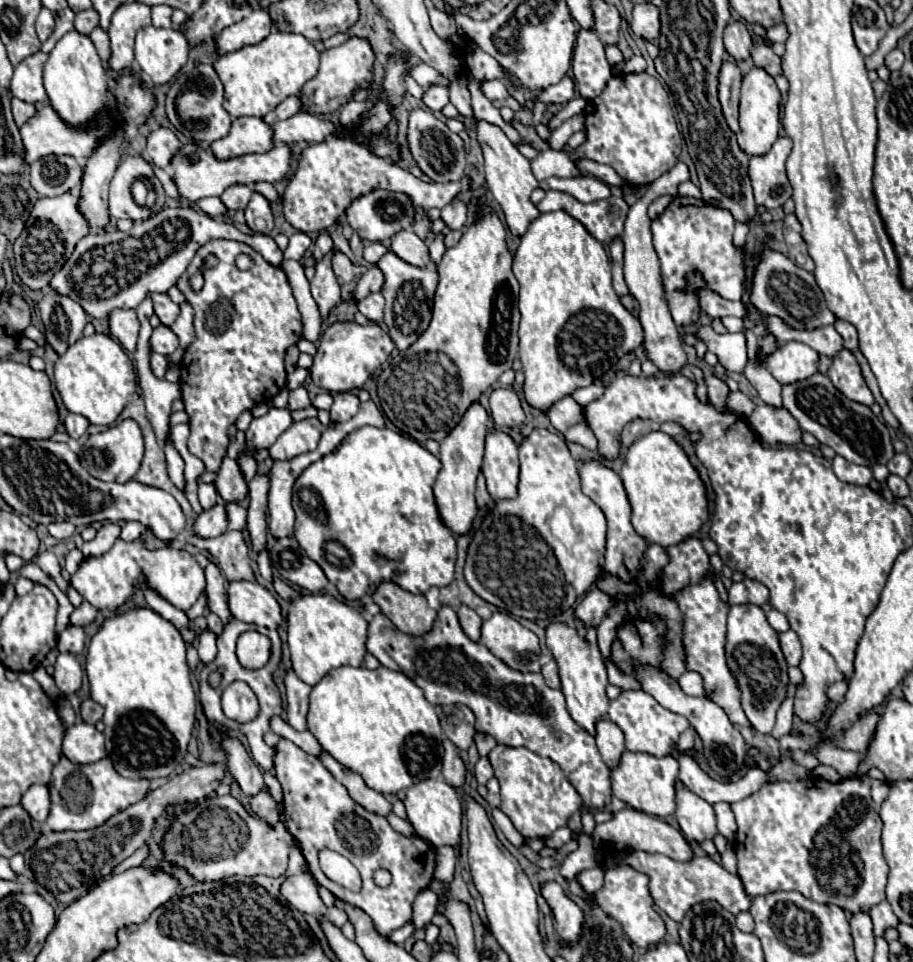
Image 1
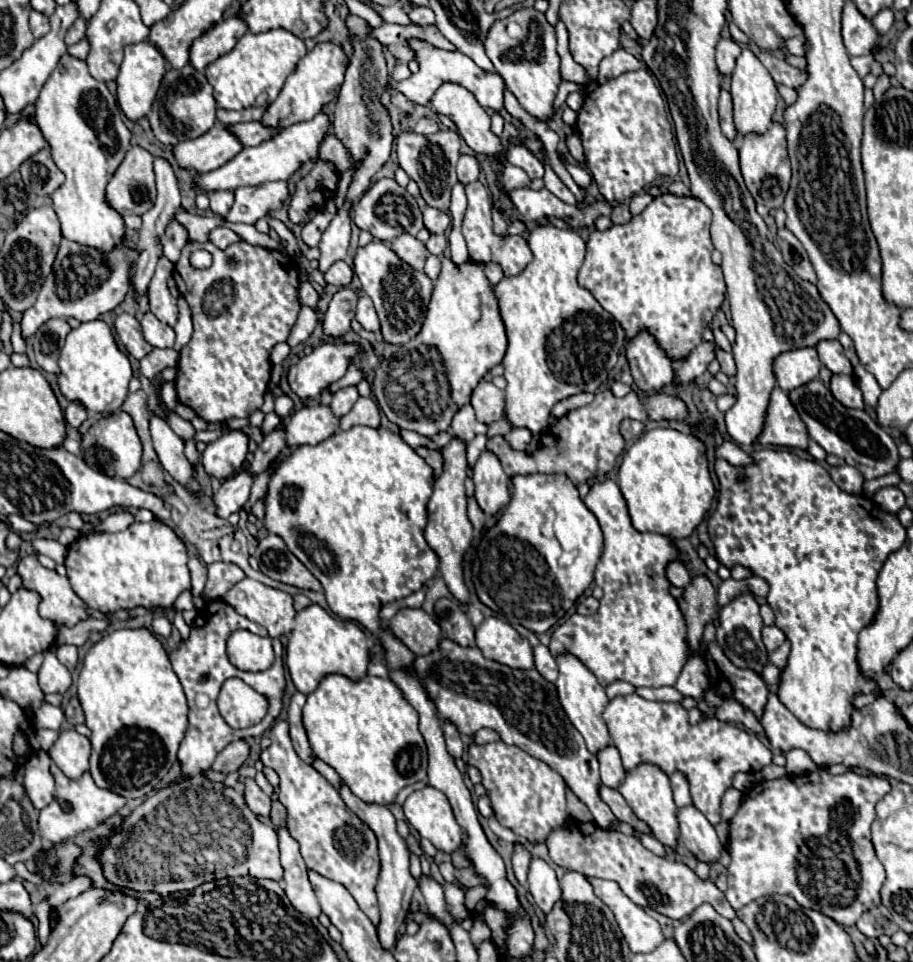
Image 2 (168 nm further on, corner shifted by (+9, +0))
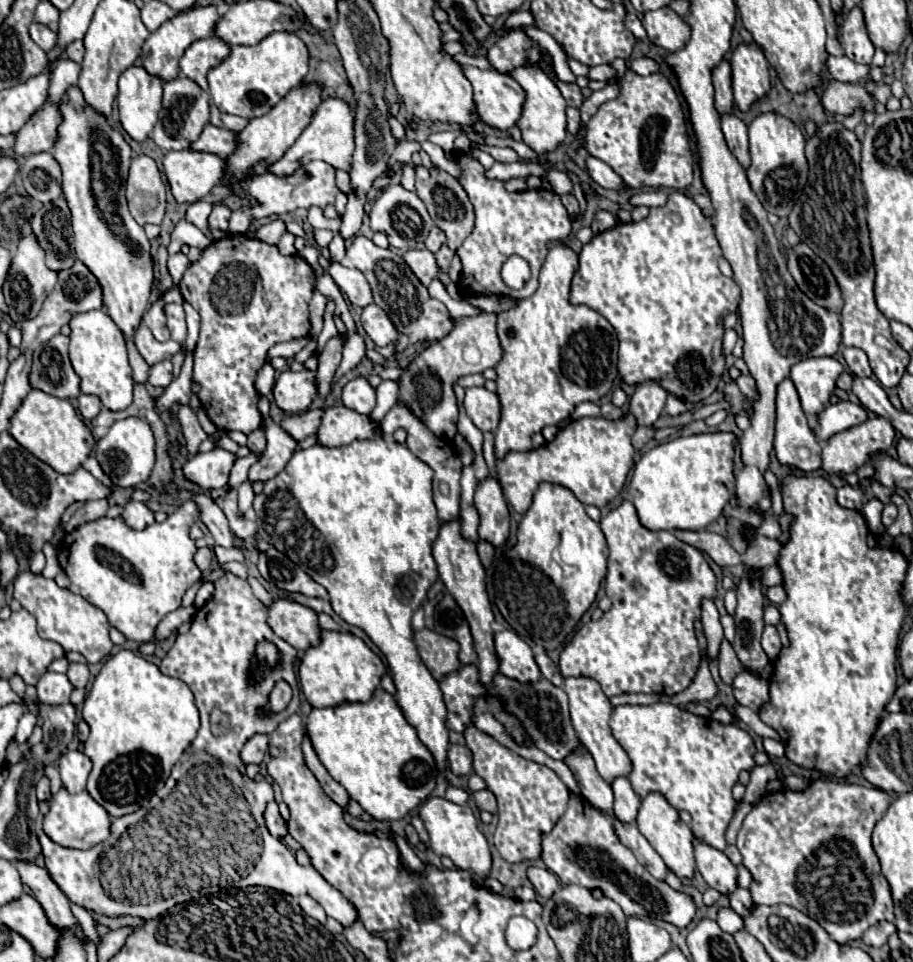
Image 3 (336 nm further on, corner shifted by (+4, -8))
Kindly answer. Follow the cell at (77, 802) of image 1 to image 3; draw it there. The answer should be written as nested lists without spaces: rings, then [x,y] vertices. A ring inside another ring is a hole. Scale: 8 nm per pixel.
[[[60,789],[50,805],[50,811],[44,815],[44,833],[58,845],[70,849],[90,849],[110,835],[110,815],[84,791],[82,795],[72,795],[66,789]]]

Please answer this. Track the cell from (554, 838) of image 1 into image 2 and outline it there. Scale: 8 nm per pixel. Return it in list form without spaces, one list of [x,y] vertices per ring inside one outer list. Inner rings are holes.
[[[539,857],[531,861],[529,875],[527,875],[527,887],[529,893],[533,895],[537,907],[547,915],[549,909],[561,899],[561,887],[555,877],[555,871]]]

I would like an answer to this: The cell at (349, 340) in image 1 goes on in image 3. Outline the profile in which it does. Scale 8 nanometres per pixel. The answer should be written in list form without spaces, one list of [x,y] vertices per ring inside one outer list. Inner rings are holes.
[[[284,371],[276,377],[272,401],[286,413],[304,413],[316,399],[314,371]]]

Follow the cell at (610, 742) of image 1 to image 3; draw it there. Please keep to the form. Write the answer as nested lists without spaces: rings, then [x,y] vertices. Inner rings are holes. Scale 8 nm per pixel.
[[[618,777],[612,783],[614,791],[614,815],[622,823],[634,823],[634,817],[638,815],[640,797],[634,793],[630,781],[626,777]]]

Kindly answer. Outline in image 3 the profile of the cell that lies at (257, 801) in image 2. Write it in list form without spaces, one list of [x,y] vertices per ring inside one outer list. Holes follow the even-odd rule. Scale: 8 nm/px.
[[[270,801],[270,803],[268,803],[266,813],[264,813],[264,819],[266,819],[266,827],[268,827],[268,831],[270,831],[274,837],[282,839],[282,837],[288,833],[288,825],[286,825],[286,821],[282,819],[276,801]]]

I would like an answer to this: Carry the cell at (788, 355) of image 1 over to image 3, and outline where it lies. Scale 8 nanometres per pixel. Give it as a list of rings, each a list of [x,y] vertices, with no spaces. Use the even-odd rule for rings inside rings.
[[[810,357],[792,367],[790,379],[796,385],[802,409],[808,417],[830,405],[830,395],[842,371],[844,365],[834,357]]]

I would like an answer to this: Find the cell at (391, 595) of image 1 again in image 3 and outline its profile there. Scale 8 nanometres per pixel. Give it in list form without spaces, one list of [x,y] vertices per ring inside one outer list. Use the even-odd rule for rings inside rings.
[[[422,629],[414,633],[414,641],[418,647],[420,659],[430,669],[436,681],[446,677],[446,673],[460,669],[460,661],[458,661],[460,645],[454,639],[448,639],[430,629]]]

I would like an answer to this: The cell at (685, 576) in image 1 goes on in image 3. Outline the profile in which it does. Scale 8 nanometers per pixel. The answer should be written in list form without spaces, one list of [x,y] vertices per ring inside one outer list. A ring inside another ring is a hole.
[[[654,703],[654,705],[618,705],[614,707],[610,729],[614,739],[622,745],[632,761],[632,773],[628,775],[632,789],[638,797],[646,797],[648,793],[656,791],[666,797],[666,801],[676,811],[688,811],[692,815],[690,829],[696,839],[702,843],[724,851],[724,831],[734,815],[734,801],[732,801],[732,787],[738,781],[740,771],[750,771],[754,767],[754,741],[752,737],[742,731],[738,725],[722,725],[712,719],[704,719],[698,715],[690,715],[690,711],[682,711],[678,705],[672,703]]]

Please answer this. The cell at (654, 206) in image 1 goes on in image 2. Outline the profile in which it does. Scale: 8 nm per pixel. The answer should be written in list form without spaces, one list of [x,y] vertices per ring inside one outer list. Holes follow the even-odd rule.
[[[637,193],[637,195],[633,195],[631,201],[629,201],[631,213],[633,213],[633,215],[639,215],[651,201],[653,201],[653,197],[651,197],[649,193]]]

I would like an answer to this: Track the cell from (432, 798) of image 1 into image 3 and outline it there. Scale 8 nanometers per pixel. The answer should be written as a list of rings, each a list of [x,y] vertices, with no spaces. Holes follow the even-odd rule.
[[[430,797],[420,805],[420,817],[430,835],[430,849],[436,855],[446,855],[458,869],[468,869],[482,879],[488,879],[492,869],[492,855],[486,837],[478,829],[478,821],[468,805],[456,805],[442,797]]]

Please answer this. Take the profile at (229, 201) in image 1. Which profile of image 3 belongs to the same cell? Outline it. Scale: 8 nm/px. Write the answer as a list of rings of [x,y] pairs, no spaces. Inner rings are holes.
[[[222,203],[214,205],[210,217],[208,217],[208,223],[212,229],[220,229],[220,231],[228,231],[228,219],[230,219],[230,209]]]

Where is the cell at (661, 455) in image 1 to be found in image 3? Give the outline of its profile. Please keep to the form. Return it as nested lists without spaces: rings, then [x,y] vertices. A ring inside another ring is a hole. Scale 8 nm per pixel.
[[[734,433],[676,437],[646,451],[634,467],[628,487],[640,523],[652,531],[700,531],[716,521],[734,495]]]

